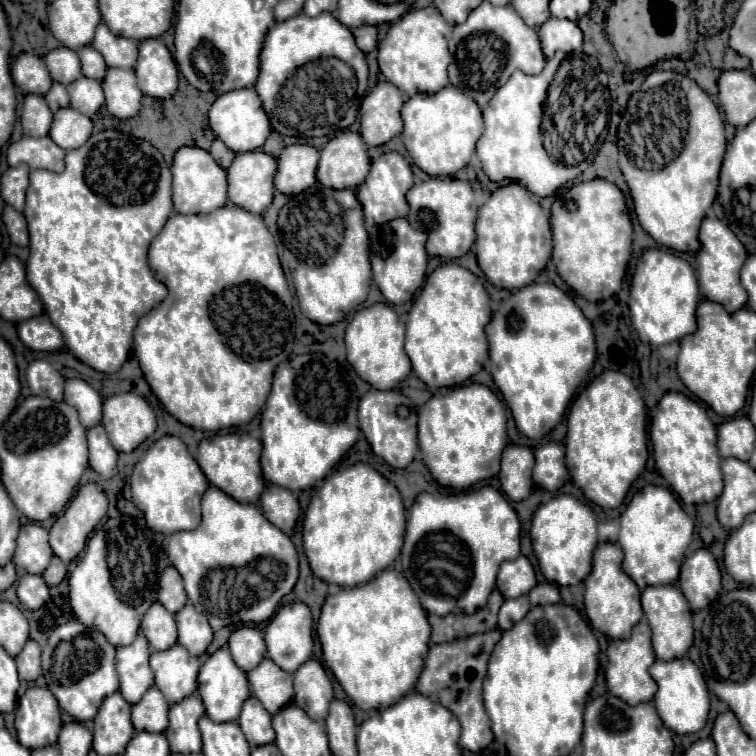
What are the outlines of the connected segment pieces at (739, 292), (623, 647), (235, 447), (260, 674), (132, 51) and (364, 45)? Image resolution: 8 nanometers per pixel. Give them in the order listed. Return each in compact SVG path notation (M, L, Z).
M705 218L701 222L699 242L701 242L701 250L697 252L697 276L699 276L701 294L707 300L723 304L727 312L735 312L743 308L747 304L745 288L741 288L741 282L739 282L739 270L747 258L743 244L729 230L729 226L717 218Z
M647 620L639 622L633 628L633 636L627 640L611 640L607 648L607 664L605 664L605 680L611 694L625 700L627 704L649 702L657 692L655 680L649 676L649 666L655 662L655 654L651 648L651 630Z
M237 432L215 434L215 436L203 438L199 442L197 464L205 472L209 484L221 488L225 494L233 496L237 502L257 504L257 500L265 488L265 480L263 480L261 466L259 466L261 450L263 450L261 440L257 440L249 434L237 434Z
M265 658L253 672L247 674L251 694L257 696L269 714L277 714L293 700L293 678Z
M101 22L97 26L95 38L93 38L93 48L97 48L97 52L101 52L101 56L105 58L107 66L115 66L115 68L133 68L137 62L137 40L129 40L129 38L121 38L109 32L109 28Z
M361 26L353 30L357 46L367 54L377 46L377 28L375 26Z

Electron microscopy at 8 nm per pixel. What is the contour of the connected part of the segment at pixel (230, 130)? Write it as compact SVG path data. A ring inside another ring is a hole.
M241 88L227 94L217 96L209 110L209 126L225 142L225 146L233 152L251 152L263 146L265 138L271 132L269 118L261 106L261 100L253 88Z

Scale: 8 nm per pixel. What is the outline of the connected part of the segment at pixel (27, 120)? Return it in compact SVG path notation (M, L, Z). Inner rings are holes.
M25 96L21 126L25 136L47 136L51 126L51 110L45 104L43 96Z

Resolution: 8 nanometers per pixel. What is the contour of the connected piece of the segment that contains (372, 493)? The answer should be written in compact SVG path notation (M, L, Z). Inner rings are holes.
M357 462L329 474L313 494L303 520L303 548L315 576L339 586L359 586L395 562L405 536L405 508L397 488L369 464Z

